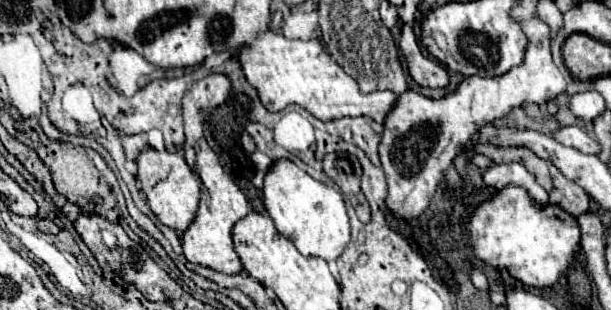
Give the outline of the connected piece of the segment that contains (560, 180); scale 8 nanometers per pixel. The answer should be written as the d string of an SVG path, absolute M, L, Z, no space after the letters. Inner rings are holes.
M551 165L549 171L553 177L553 189L549 193L551 205L561 207L563 211L567 211L573 217L587 213L591 197L585 193L585 189L581 185L577 185L575 181L567 179L555 165Z

